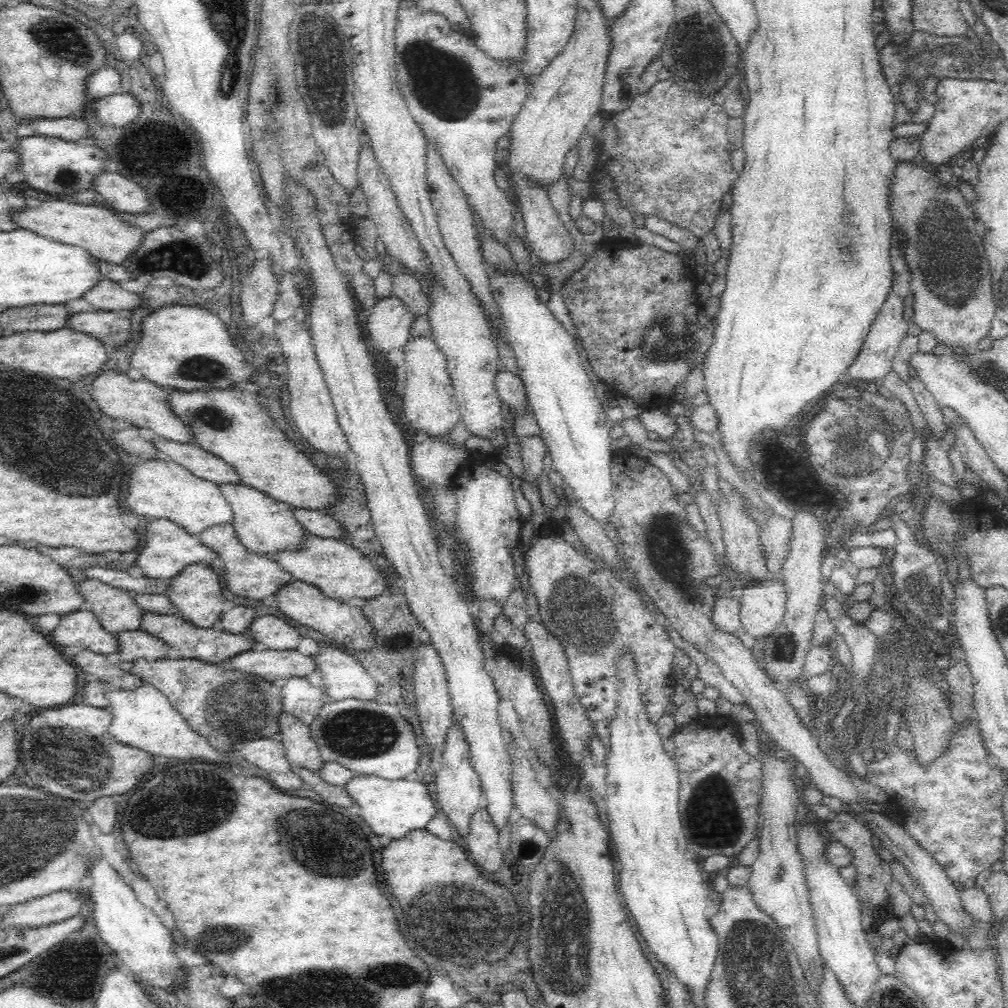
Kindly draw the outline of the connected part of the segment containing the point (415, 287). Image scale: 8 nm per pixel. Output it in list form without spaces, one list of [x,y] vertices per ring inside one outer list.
[[[396,274],[392,277],[391,295],[398,297],[408,311],[418,318],[427,312],[428,300],[422,291],[422,284],[413,274]]]

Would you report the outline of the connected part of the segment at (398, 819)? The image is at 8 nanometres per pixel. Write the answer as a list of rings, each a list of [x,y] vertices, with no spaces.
[[[356,774],[344,789],[356,803],[355,818],[370,826],[376,834],[388,834],[394,839],[406,836],[411,830],[425,828],[436,816],[436,806],[420,780],[388,780],[380,776]]]

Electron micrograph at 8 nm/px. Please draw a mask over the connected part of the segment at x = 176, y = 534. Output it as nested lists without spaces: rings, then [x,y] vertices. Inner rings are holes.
[[[152,519],[143,528],[146,534],[146,545],[138,554],[134,566],[142,569],[142,575],[145,577],[156,577],[157,579],[172,579],[191,564],[202,564],[208,566],[212,560],[218,558],[215,549],[202,544],[187,529],[180,527],[179,524],[167,519]]]

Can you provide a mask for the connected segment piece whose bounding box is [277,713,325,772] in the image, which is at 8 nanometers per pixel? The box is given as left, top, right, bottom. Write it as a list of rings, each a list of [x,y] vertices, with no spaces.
[[[290,713],[279,716],[279,742],[287,748],[287,759],[292,767],[304,767],[322,770],[325,760],[320,752],[319,744],[312,739],[311,730],[299,717]]]

